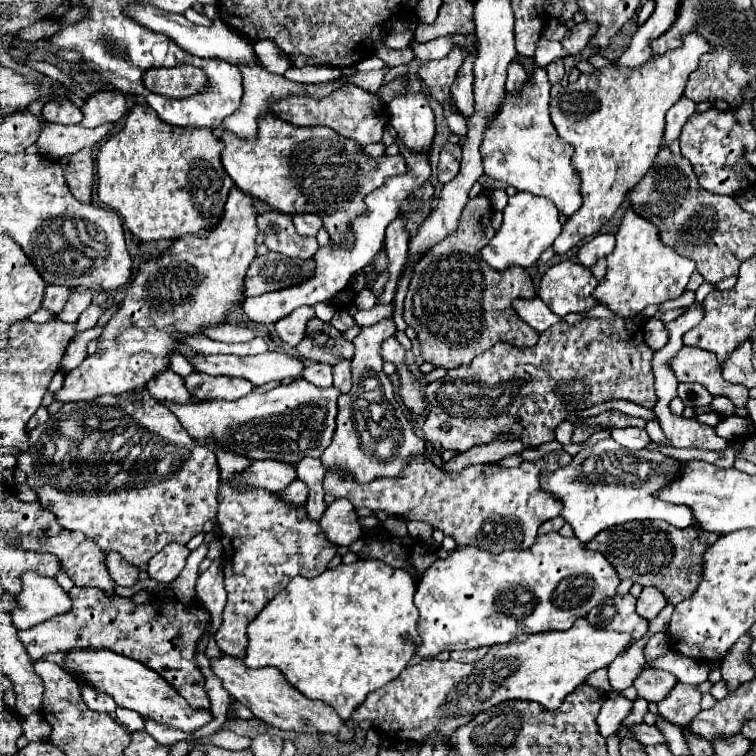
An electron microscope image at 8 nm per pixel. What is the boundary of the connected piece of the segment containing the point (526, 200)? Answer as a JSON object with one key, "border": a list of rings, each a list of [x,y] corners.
{"border":[[[517,193],[509,197],[507,207],[503,209],[503,225],[495,237],[481,249],[481,257],[493,269],[507,269],[513,265],[531,267],[537,263],[539,255],[551,247],[555,237],[561,233],[559,211],[549,199],[541,199],[533,193]]]}

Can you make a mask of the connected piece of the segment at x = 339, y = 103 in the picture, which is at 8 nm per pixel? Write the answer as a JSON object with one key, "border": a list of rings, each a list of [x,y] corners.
{"border":[[[345,85],[333,97],[325,99],[309,99],[309,97],[287,97],[279,103],[271,105],[271,113],[281,117],[287,123],[299,125],[299,127],[315,127],[315,125],[325,125],[335,129],[343,137],[353,137],[357,143],[367,145],[375,143],[381,139],[385,125],[389,123],[389,111],[387,105],[375,97],[373,93],[357,87],[357,85]]]}

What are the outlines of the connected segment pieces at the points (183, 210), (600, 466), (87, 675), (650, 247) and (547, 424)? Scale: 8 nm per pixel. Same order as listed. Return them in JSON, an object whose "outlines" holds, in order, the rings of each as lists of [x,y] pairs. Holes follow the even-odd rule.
{"outlines":[[[[135,105],[125,125],[117,135],[111,135],[97,153],[97,175],[99,175],[99,201],[121,215],[129,231],[141,241],[157,239],[179,239],[185,233],[197,233],[199,229],[213,227],[223,211],[225,199],[233,181],[221,165],[221,139],[211,129],[173,127],[163,123],[149,105]]],[[[607,439],[579,451],[573,457],[571,465],[555,471],[553,475],[541,477],[541,485],[563,501],[561,517],[575,529],[575,537],[587,543],[599,531],[633,519],[665,519],[667,523],[681,529],[693,525],[693,515],[689,515],[689,509],[665,503],[655,497],[657,489],[661,489],[661,485],[665,485],[665,481],[669,481],[669,477],[673,477],[673,473],[677,473],[681,465],[681,461],[667,457],[659,451],[629,451],[623,449],[623,445],[617,445],[615,441]],[[637,463],[649,463],[651,469],[647,477],[639,475],[641,471],[637,469]]],[[[71,649],[67,661],[69,661],[69,667],[79,673],[81,679],[91,683],[95,689],[109,693],[117,701],[119,707],[133,709],[145,719],[167,725],[171,729],[179,729],[189,735],[193,735],[197,729],[213,721],[213,713],[209,709],[191,709],[189,703],[169,683],[165,683],[165,679],[159,673],[153,673],[153,669],[125,655],[117,655],[107,649],[99,649],[99,651]]],[[[627,209],[617,231],[617,247],[607,257],[607,275],[593,293],[599,303],[625,319],[643,311],[651,303],[661,305],[669,299],[681,297],[691,273],[695,271],[693,261],[681,257],[675,249],[669,249],[669,245],[663,247],[655,233],[659,233],[659,229],[653,223],[637,217],[633,209]]],[[[622,318],[603,321],[603,319],[585,319],[583,323],[577,323],[577,325],[569,325],[565,321],[559,321],[555,325],[551,325],[547,331],[543,331],[539,335],[539,341],[537,345],[533,347],[517,347],[513,343],[505,343],[505,341],[499,341],[495,343],[489,351],[477,355],[473,359],[473,363],[465,365],[465,367],[457,367],[457,369],[449,369],[447,375],[443,379],[437,379],[433,383],[429,383],[425,387],[425,401],[429,405],[429,415],[425,417],[425,423],[423,423],[423,435],[425,435],[425,441],[429,441],[431,445],[439,445],[443,451],[455,451],[455,453],[463,453],[463,451],[469,451],[471,447],[475,445],[483,445],[483,443],[493,443],[497,441],[501,435],[513,435],[515,439],[519,439],[521,443],[525,445],[531,445],[531,447],[537,447],[541,443],[547,443],[547,441],[555,441],[555,429],[557,425],[561,425],[563,421],[577,421],[579,419],[579,411],[583,409],[589,409],[589,407],[595,407],[595,405],[601,405],[601,403],[607,403],[607,401],[613,401],[613,399],[625,399],[625,401],[631,401],[631,403],[637,403],[641,407],[647,407],[647,409],[655,409],[655,403],[657,403],[657,395],[655,395],[655,387],[653,387],[653,367],[651,367],[651,361],[653,361],[653,355],[655,351],[645,343],[644,327],[638,320],[630,318],[630,328],[632,331],[627,331],[621,327],[621,324],[625,324],[625,320]]]]}

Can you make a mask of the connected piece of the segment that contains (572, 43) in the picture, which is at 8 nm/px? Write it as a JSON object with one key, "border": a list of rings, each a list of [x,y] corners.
{"border":[[[587,21],[577,23],[573,29],[569,29],[565,33],[565,37],[561,39],[561,45],[565,47],[567,55],[579,55],[585,49],[589,37],[595,33],[595,29],[597,29],[597,25],[587,23]]]}

